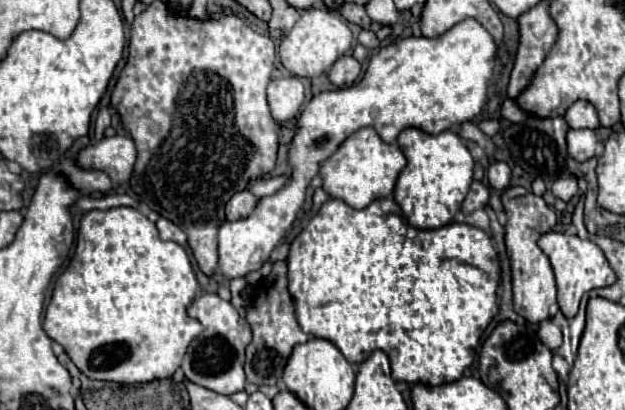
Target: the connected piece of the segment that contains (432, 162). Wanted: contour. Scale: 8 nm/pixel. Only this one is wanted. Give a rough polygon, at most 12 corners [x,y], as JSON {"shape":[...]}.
{"shape":[[405,128],[393,198],[423,230],[453,222],[473,156],[451,130]]}

